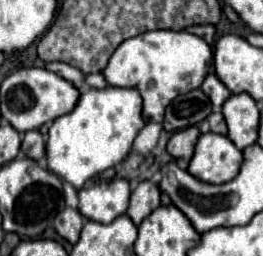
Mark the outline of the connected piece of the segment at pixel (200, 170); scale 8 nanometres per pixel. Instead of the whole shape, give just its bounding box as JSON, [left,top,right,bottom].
[189,132,243,184]

